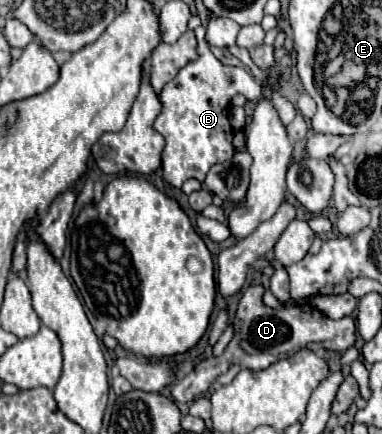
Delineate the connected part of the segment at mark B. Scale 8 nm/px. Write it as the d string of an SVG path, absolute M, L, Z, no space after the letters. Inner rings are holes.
M197 28L195 36L199 58L181 68L173 82L165 84L163 92L159 94L161 112L153 124L153 128L165 138L163 178L175 188L181 188L181 184L189 178L203 182L213 164L225 162L235 154L231 146L233 128L229 124L231 96L242 94L252 102L263 98L263 88L249 72L243 68L225 66L211 54L205 40L205 28Z

